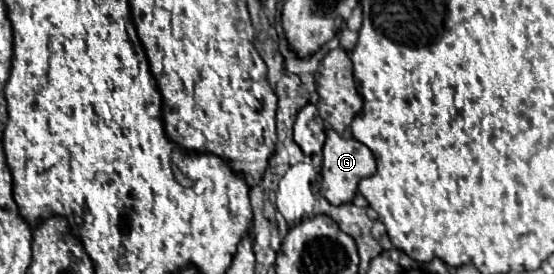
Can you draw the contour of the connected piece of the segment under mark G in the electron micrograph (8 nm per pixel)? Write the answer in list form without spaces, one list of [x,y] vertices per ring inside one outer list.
[[[327,129],[327,141],[323,145],[323,181],[321,181],[321,195],[331,203],[331,205],[345,205],[351,203],[355,193],[357,193],[357,185],[363,177],[371,177],[375,175],[377,167],[375,167],[375,157],[373,153],[359,141],[355,139],[343,139],[341,135],[337,135],[333,129]]]

